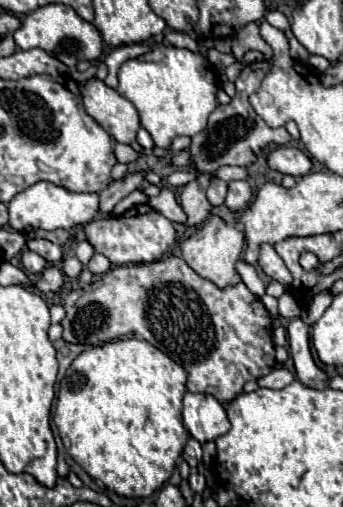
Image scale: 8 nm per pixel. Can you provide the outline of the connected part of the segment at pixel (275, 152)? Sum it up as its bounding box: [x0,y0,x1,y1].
[266,147,312,177]

